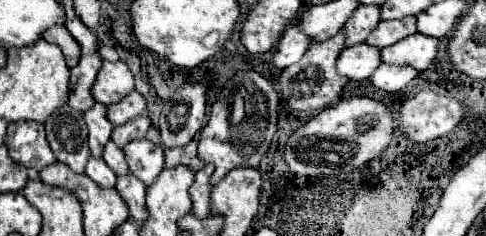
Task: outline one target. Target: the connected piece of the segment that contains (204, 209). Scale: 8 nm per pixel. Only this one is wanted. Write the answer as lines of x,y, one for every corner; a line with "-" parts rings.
204,165
198,173
196,173
196,179
190,187
190,199
192,199
192,215
196,219
204,219
208,217
210,213
210,191
212,191
212,185
210,185
210,175
212,175
214,167
210,165

